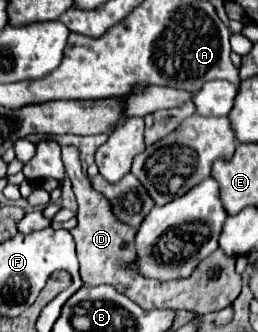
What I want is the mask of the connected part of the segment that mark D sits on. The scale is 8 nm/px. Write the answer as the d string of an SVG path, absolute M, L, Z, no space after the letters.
M62 147L62 161L66 167L66 173L70 175L74 195L78 199L78 227L74 227L70 233L76 241L76 253L80 261L80 277L84 285L112 285L116 291L130 297L134 303L138 303L142 309L182 309L196 315L206 315L212 311L220 311L234 303L234 299L240 295L242 289L242 275L236 273L234 265L236 259L228 257L224 251L216 249L212 255L208 255L200 265L194 269L192 277L180 279L180 281L152 281L144 277L142 273L132 271L132 261L136 261L136 229L130 225L120 223L118 217L114 217L110 201L104 199L100 193L96 193L90 185L90 179L80 169L78 149L74 147Z

